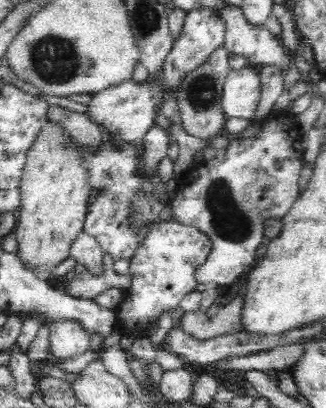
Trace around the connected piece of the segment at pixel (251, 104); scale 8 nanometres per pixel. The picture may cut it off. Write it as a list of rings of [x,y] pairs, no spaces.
[[[249,65],[239,70],[231,70],[224,82],[220,98],[225,119],[251,119],[258,105],[260,82],[258,70]]]

